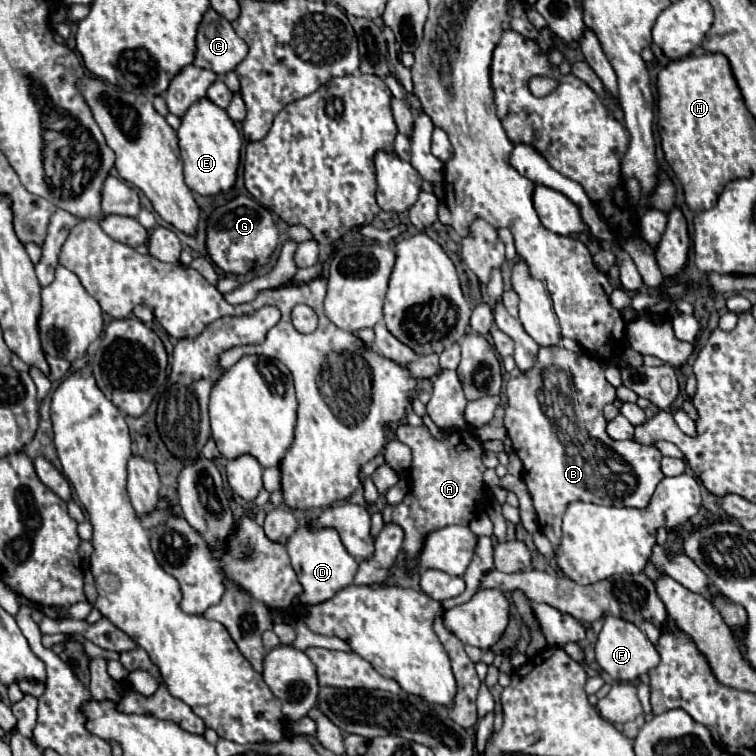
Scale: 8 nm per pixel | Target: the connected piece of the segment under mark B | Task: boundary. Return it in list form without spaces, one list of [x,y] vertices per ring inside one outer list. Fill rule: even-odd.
[[[540,348],[536,366],[524,372],[516,380],[506,384],[508,408],[504,416],[504,426],[508,438],[512,440],[514,452],[524,464],[528,474],[522,474],[528,492],[534,500],[534,510],[540,520],[542,534],[554,544],[562,538],[562,516],[570,502],[594,502],[602,506],[632,506],[646,508],[658,482],[664,478],[660,470],[662,454],[656,446],[642,446],[636,442],[614,442],[606,434],[606,420],[602,408],[616,400],[616,388],[604,378],[604,368],[598,360],[586,354],[574,354],[566,348]]]

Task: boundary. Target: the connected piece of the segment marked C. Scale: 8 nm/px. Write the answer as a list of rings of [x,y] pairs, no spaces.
[[[208,8],[198,28],[194,66],[214,70],[218,76],[234,70],[248,54],[246,42],[232,30],[230,22],[216,10]]]

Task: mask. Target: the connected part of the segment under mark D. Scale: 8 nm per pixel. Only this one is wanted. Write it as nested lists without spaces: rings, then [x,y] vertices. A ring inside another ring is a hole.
[[[298,526],[296,532],[288,538],[286,544],[292,568],[298,576],[298,582],[302,584],[302,594],[298,596],[300,604],[320,604],[330,600],[336,592],[342,588],[350,586],[354,580],[354,574],[358,570],[358,562],[348,554],[344,544],[340,542],[338,532],[332,528],[322,528],[322,530],[310,530],[308,526]]]

